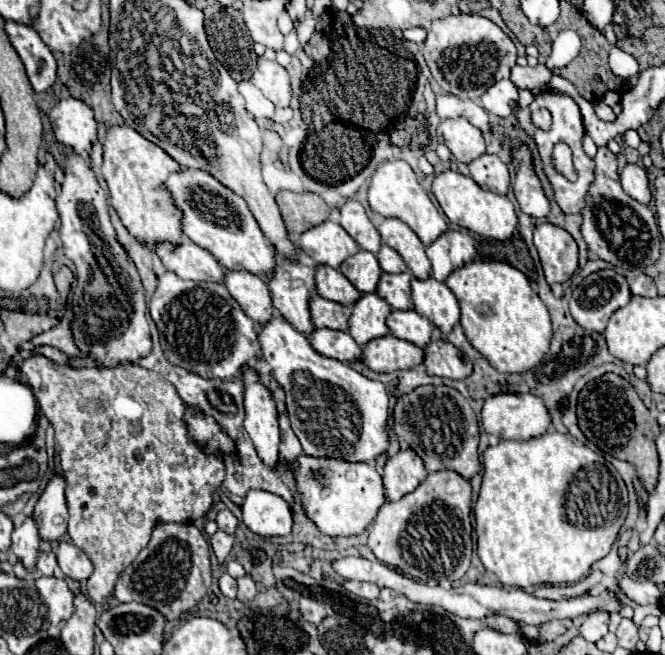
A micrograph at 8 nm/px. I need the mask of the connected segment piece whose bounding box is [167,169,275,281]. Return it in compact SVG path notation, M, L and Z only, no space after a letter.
M183 169L167 179L167 189L183 209L183 233L199 247L213 253L213 257L229 271L249 271L265 281L275 275L275 251L263 237L247 203L231 189L219 185L209 173Z

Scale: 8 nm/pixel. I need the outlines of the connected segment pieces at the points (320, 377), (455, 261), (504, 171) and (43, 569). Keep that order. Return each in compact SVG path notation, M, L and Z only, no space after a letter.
M273 317L267 325L263 325L259 333L259 345L263 359L273 367L275 379L287 393L287 415L305 455L331 457L349 463L373 463L379 455L385 455L389 447L389 395L383 383L367 379L365 375L357 373L337 359L319 355L311 347L309 339L303 333L295 331L287 321L283 321L283 317Z
M447 229L425 249L425 253L431 261L431 275L437 281L445 281L451 271L473 261L477 255L477 249L471 235L467 233L463 235L459 231Z
M481 155L469 163L473 181L493 193L505 195L509 189L509 169L499 155Z
M39 553L37 557L37 571L41 575L55 575L55 567L57 567L57 559L53 553Z

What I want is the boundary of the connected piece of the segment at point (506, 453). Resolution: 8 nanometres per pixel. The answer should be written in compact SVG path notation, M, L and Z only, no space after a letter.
M549 431L549 433L535 437L535 439L529 439L529 441L499 441L495 447L487 447L487 451L483 453L483 469L485 469L483 471L483 483L481 483L479 499L477 499L477 505L475 505L477 553L479 553L479 559L483 561L485 569L495 573L505 587L523 587L525 589L525 587L537 587L537 585L543 585L543 583L549 583L549 585L577 583L589 573L589 567L595 561L599 561L601 557L605 557L611 551L611 545L615 543L617 533L619 533L619 529L621 529L621 525L627 517L629 497L627 497L627 487L625 487L619 471L603 455L599 455L599 453L591 451L589 447L569 439L563 433Z

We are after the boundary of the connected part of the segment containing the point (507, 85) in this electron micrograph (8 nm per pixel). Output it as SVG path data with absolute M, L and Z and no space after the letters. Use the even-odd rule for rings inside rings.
M501 79L481 95L479 103L491 115L511 117L517 109L517 97L519 97L519 89L513 85L513 81Z

